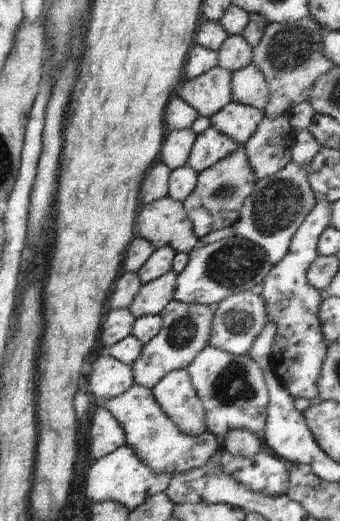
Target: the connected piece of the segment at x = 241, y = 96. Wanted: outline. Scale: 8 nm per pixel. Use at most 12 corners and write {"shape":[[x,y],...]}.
{"shape":[[254,63],[232,73],[232,102],[268,106],[266,80]]}

